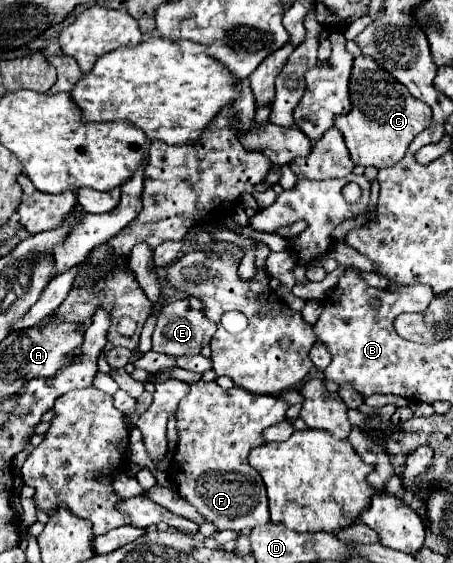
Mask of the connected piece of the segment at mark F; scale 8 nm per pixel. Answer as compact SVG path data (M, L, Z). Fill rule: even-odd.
M196 382L190 386L190 394L182 398L176 414L176 426L178 426L178 448L170 462L170 474L176 486L176 492L188 500L198 514L214 524L218 530L244 530L254 528L260 524L270 522L268 514L268 498L266 488L256 470L248 464L248 452L260 444L264 444L262 430L286 420L288 404L278 400L276 396L268 394L254 394L244 388L232 386L228 390L220 388L216 382Z

